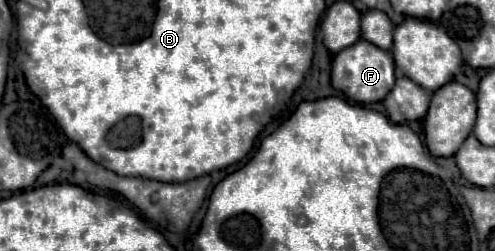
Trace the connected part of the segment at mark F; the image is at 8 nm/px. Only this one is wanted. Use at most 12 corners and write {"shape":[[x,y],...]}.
{"shape":[[370,41],[332,61],[332,87],[378,103],[394,85],[394,59]]}

